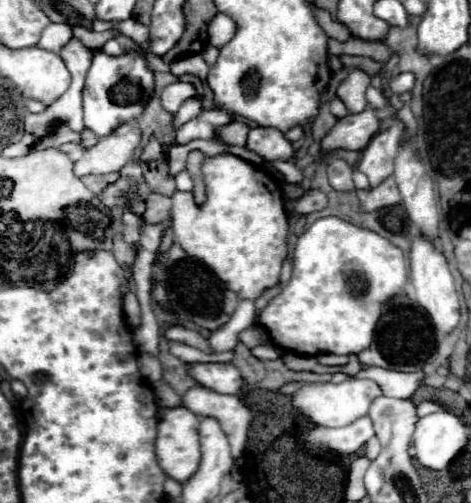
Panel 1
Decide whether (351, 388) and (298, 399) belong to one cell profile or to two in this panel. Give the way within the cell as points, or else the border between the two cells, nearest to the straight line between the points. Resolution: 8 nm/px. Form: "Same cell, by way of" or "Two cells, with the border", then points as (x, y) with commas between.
Same cell, by way of (324, 393)

